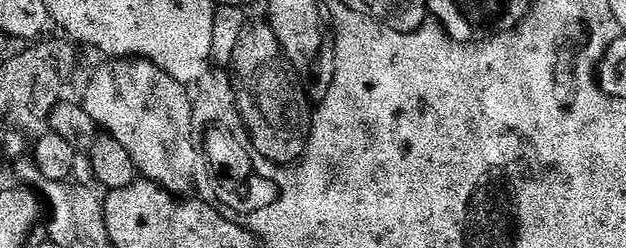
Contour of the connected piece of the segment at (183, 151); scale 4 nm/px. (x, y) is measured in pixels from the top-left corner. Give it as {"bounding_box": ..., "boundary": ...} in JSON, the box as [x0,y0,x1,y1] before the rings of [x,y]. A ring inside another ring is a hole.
{"bounding_box":[80,58,196,194],"boundary":[[[110,58],[102,63],[106,64],[95,70],[80,99],[81,107],[128,153],[135,169],[151,184],[159,185],[167,194],[189,193],[186,191],[196,184],[196,168],[186,141],[192,136],[192,100],[187,89],[147,60]]]}

